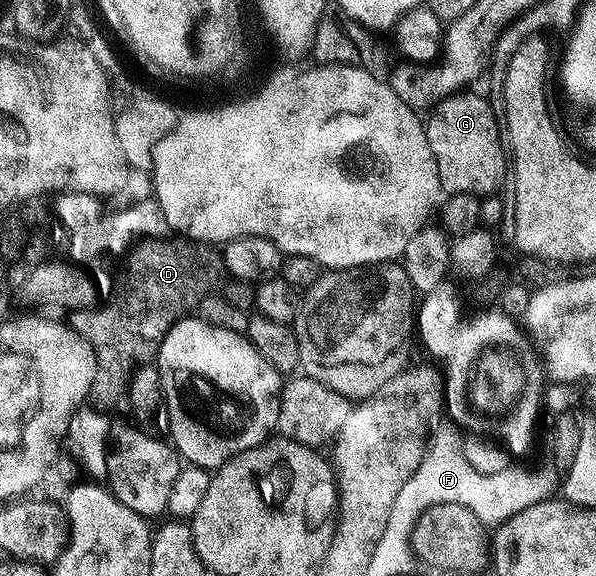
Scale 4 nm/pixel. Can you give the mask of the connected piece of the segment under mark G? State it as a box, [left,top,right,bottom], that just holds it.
[424,91,510,199]

